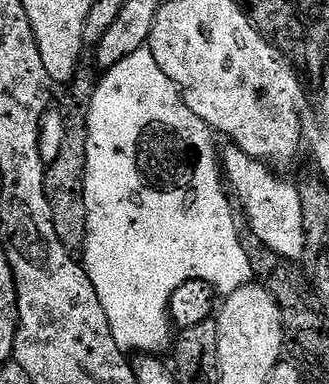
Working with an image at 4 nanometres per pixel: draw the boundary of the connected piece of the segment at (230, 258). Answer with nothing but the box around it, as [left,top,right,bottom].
[83,49,254,353]

